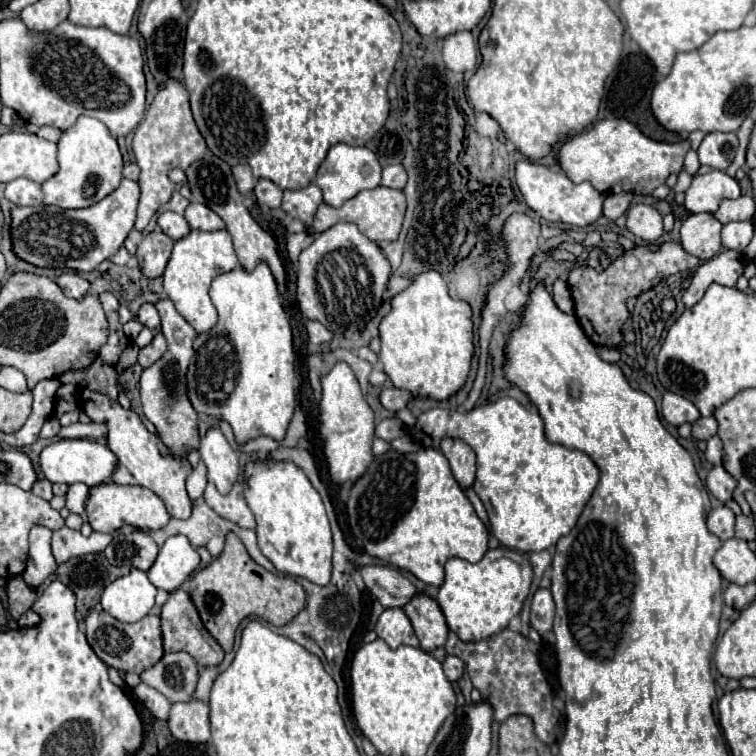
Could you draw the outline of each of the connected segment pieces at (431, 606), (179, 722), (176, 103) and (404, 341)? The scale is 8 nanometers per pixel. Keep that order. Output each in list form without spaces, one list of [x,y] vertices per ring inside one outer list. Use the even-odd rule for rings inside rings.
[[[418,591],[406,605],[404,613],[412,621],[414,633],[420,639],[422,651],[432,651],[434,647],[442,647],[448,637],[448,625],[442,609],[434,599]]]
[[[192,699],[186,703],[174,703],[168,717],[170,733],[184,743],[208,743],[210,741],[210,715],[208,705]]]
[[[166,79],[164,87],[158,89],[154,101],[150,103],[144,121],[136,127],[134,139],[132,139],[132,151],[136,157],[136,163],[140,167],[140,205],[138,205],[138,217],[136,217],[136,231],[144,231],[152,215],[166,205],[172,199],[172,193],[176,191],[176,183],[168,179],[168,173],[176,167],[188,169],[190,163],[196,159],[204,159],[208,155],[208,147],[204,143],[204,137],[200,135],[188,101],[188,91],[180,79]]]
[[[420,273],[410,287],[392,299],[392,311],[380,323],[384,373],[394,387],[412,391],[414,399],[446,401],[456,395],[470,373],[474,357],[472,307],[448,295],[440,273]]]

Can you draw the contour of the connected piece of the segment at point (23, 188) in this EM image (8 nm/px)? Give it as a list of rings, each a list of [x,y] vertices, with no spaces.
[[[14,179],[6,185],[6,199],[10,199],[14,205],[36,207],[42,203],[42,189],[30,179]]]

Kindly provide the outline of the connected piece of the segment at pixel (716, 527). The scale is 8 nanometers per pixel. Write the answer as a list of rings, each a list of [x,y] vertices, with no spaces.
[[[716,507],[708,515],[708,529],[722,541],[734,537],[734,513],[728,507]]]

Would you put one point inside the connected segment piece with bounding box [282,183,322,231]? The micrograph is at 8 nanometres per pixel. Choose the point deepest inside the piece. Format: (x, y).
(302, 204)

